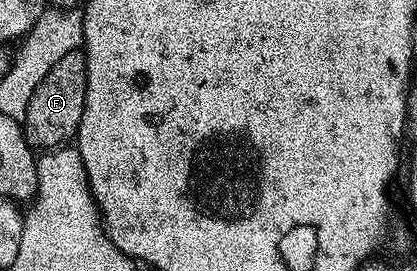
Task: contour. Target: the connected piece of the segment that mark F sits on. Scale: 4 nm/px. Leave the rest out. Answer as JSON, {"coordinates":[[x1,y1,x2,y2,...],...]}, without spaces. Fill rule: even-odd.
{"coordinates":[[83,49,66,52,50,72,46,72,46,80,34,88,34,96,30,96,30,104,22,119,24,135,28,143,40,152,57,149,75,139,82,108,86,104,86,80,88,79,88,60]]}

